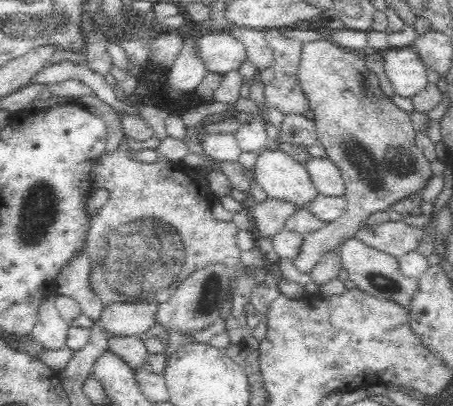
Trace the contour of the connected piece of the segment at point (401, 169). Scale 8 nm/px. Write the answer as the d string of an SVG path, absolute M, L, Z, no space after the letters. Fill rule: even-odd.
M323 38L315 42L307 42L300 55L298 79L309 99L310 109L314 111L317 143L326 148L328 158L337 165L347 186L344 196L346 206L341 216L304 235L303 246L295 262L302 273L309 274L313 264L323 254L348 240L355 239L357 232L367 225L367 220L372 214L387 212L400 200L411 199L411 196L419 194L421 190L427 188L429 180L435 174L431 170L431 162L415 145L416 131L408 113L399 109L392 99L384 95L379 88L377 76L367 69L361 53L343 50Z

